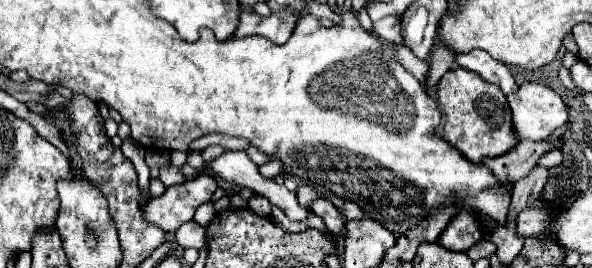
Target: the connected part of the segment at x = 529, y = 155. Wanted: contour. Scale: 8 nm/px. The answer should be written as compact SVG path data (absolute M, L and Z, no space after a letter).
M561 136L559 138L551 138L551 140L521 140L513 150L509 150L503 156L497 158L485 158L483 164L487 168L493 170L493 174L501 180L501 182L517 182L521 178L525 178L529 174L529 170L537 164L537 160L553 150L561 146Z

